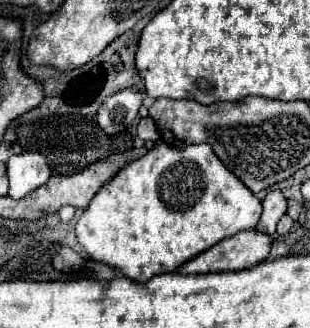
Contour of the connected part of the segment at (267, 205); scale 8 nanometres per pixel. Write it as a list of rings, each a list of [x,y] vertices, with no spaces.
[[[269,191],[267,197],[263,199],[263,213],[261,213],[261,219],[257,223],[257,229],[273,235],[279,219],[285,215],[285,211],[287,211],[285,195],[281,191]]]

